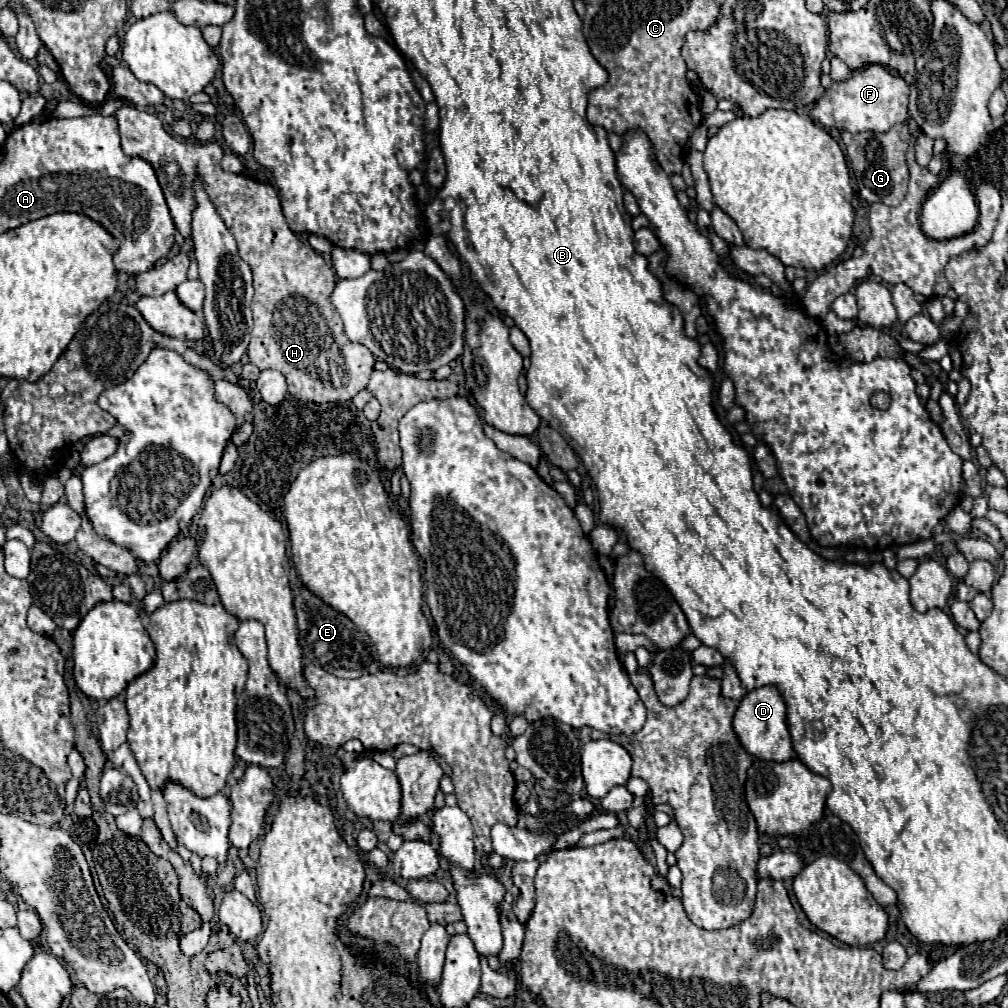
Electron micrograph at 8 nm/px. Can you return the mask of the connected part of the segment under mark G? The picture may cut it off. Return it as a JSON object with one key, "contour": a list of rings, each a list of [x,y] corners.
{"contour":[[[908,122],[894,124],[888,132],[876,134],[876,132],[858,132],[852,134],[848,130],[840,130],[842,142],[846,146],[846,156],[850,160],[850,166],[854,170],[856,182],[858,182],[858,192],[868,204],[882,202],[886,206],[898,206],[908,188],[910,172],[906,164],[906,152],[908,152],[908,142],[910,142],[910,132],[908,132]]]}

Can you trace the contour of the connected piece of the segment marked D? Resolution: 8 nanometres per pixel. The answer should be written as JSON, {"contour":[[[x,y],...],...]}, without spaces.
{"contour":[[[762,686],[750,690],[742,700],[734,714],[734,732],[738,734],[742,746],[762,760],[786,762],[796,756],[786,724],[786,702],[776,686]]]}

